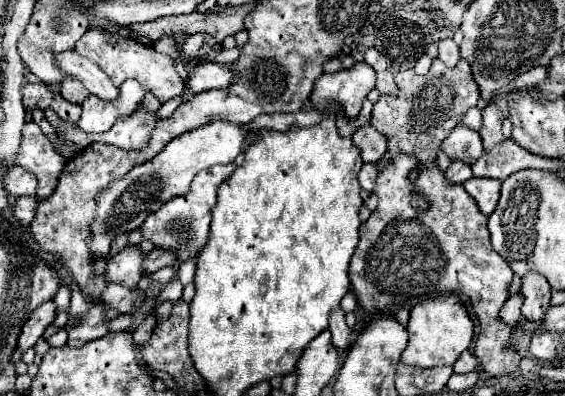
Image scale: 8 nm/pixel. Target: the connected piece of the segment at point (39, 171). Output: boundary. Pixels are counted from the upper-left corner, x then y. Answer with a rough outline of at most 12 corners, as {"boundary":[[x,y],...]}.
{"boundary":[[27,121],[17,165],[35,173],[37,197],[57,185],[65,159]]}

